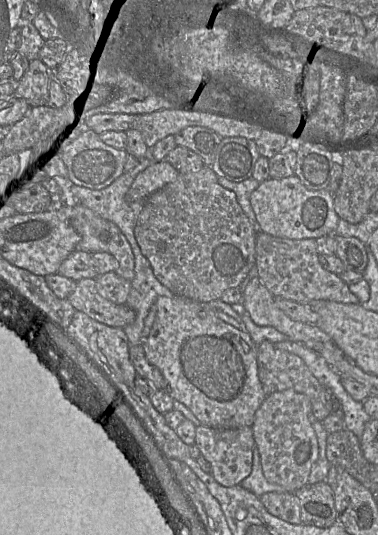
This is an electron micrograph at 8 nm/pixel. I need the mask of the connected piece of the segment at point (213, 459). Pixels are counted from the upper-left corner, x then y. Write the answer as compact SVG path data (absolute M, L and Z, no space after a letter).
M196 426L195 445L204 459L211 465L211 475L224 487L240 485L252 471L253 448L255 445L251 427L238 429L214 429Z

